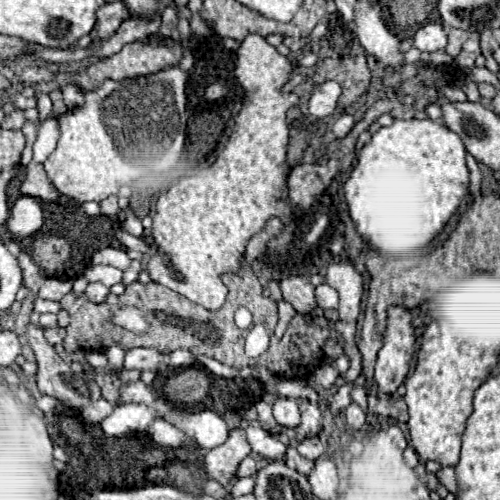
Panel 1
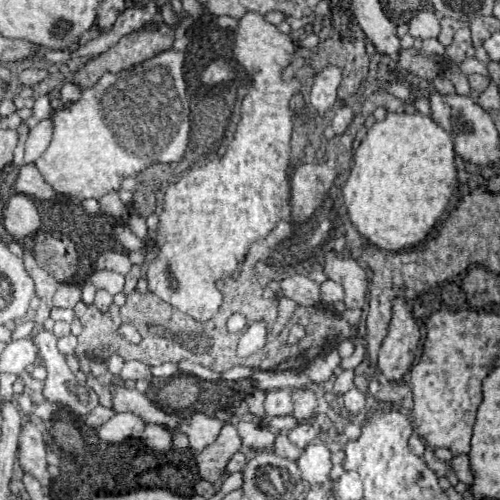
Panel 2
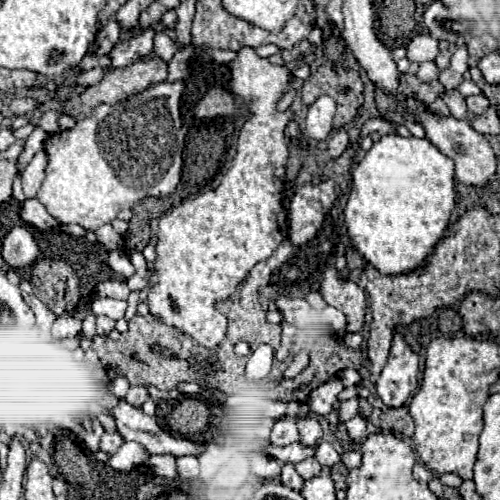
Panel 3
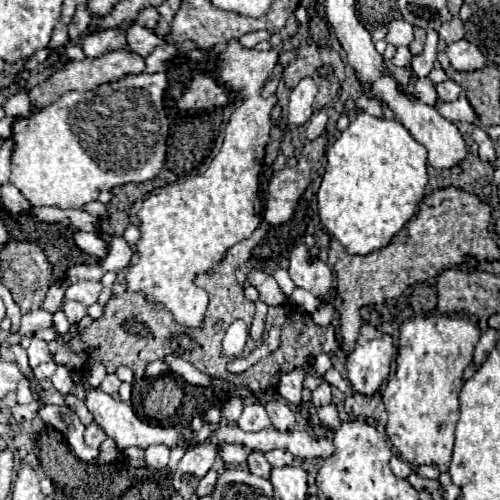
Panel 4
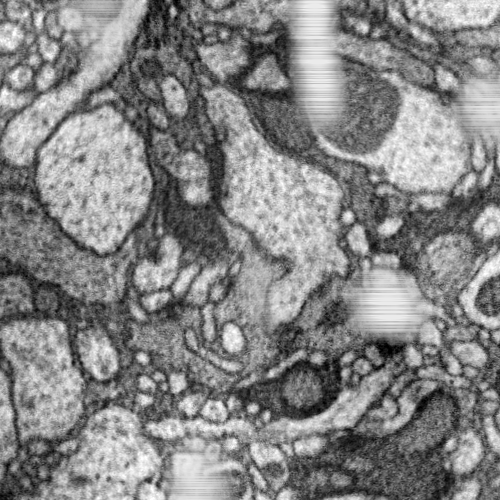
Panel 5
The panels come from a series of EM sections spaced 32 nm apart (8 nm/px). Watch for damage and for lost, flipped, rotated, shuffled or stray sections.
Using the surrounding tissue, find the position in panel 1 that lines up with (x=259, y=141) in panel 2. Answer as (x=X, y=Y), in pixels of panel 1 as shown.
(x=252, y=149)

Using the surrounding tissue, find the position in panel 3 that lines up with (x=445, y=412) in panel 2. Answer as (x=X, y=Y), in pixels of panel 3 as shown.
(x=446, y=439)

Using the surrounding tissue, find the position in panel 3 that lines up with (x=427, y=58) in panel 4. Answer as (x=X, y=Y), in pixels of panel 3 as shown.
(x=455, y=71)

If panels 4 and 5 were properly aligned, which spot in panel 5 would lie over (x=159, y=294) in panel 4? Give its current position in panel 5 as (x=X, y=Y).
(x=317, y=283)

